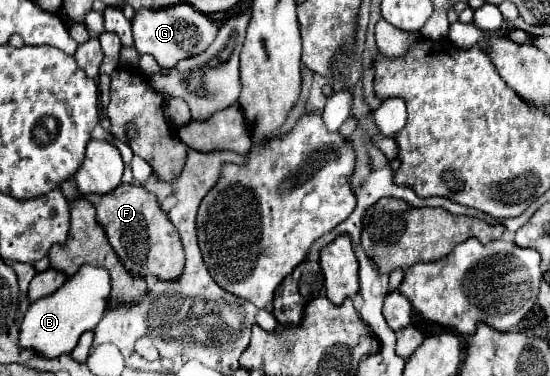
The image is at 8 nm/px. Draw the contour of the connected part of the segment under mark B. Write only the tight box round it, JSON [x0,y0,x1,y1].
[20,265,110,359]

